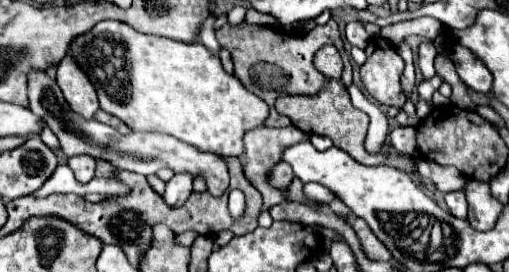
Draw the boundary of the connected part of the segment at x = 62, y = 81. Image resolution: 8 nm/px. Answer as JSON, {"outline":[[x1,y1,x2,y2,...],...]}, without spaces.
{"outline":[[67,54,57,66,57,84,63,90,65,100,77,114,81,114,83,118,93,118,99,108,95,88,89,82,87,74,79,68,79,64,75,64,75,58,71,54]]}

